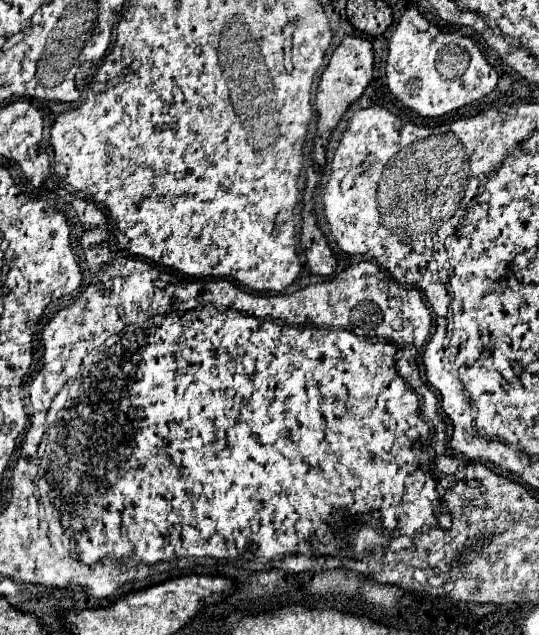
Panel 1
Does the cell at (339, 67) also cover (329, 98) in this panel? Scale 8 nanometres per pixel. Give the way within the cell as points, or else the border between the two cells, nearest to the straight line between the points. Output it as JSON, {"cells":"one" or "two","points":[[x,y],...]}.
{"cells":"one","points":[[330,86]]}

